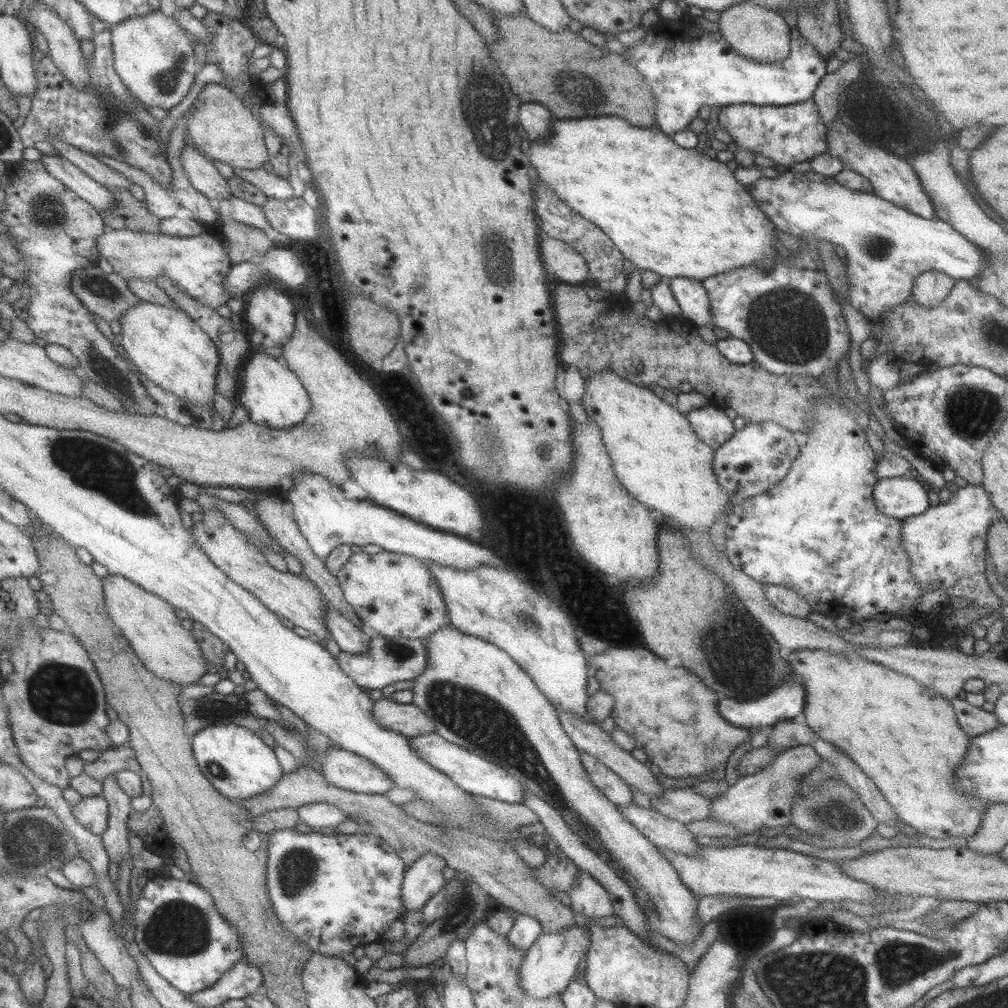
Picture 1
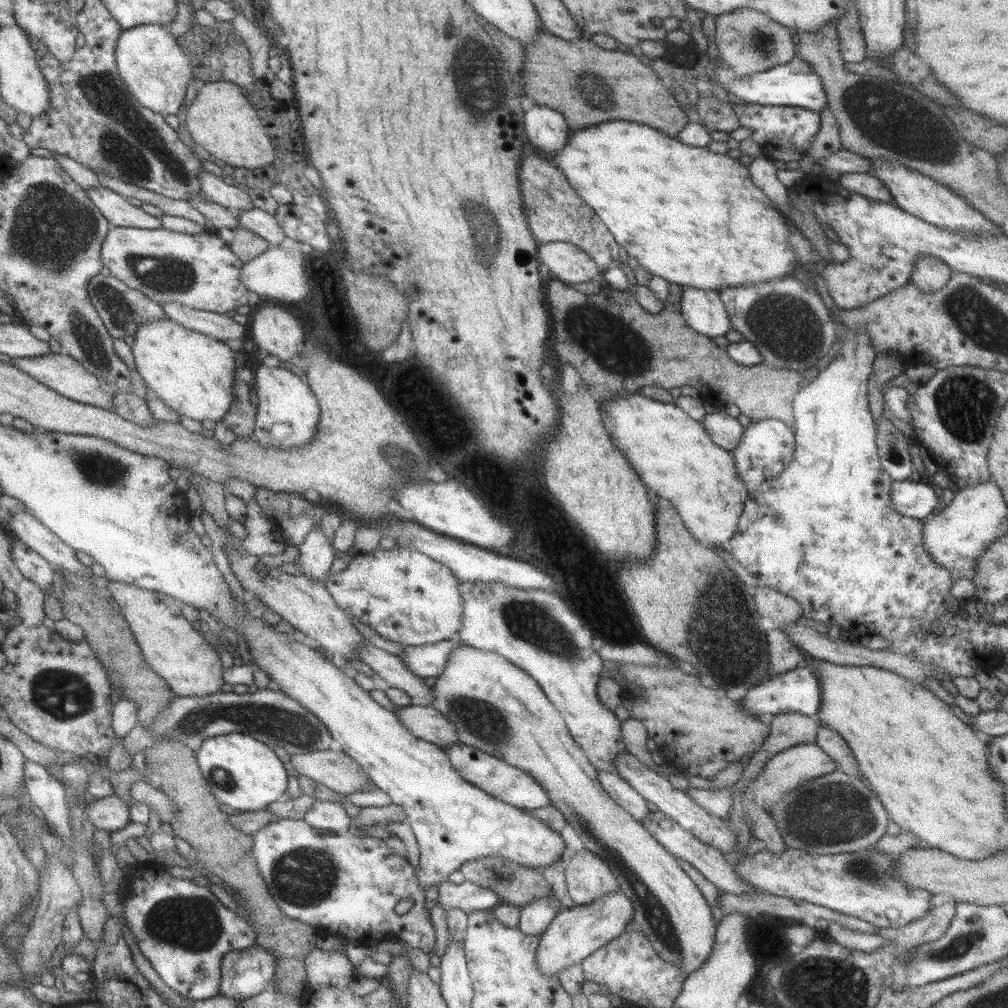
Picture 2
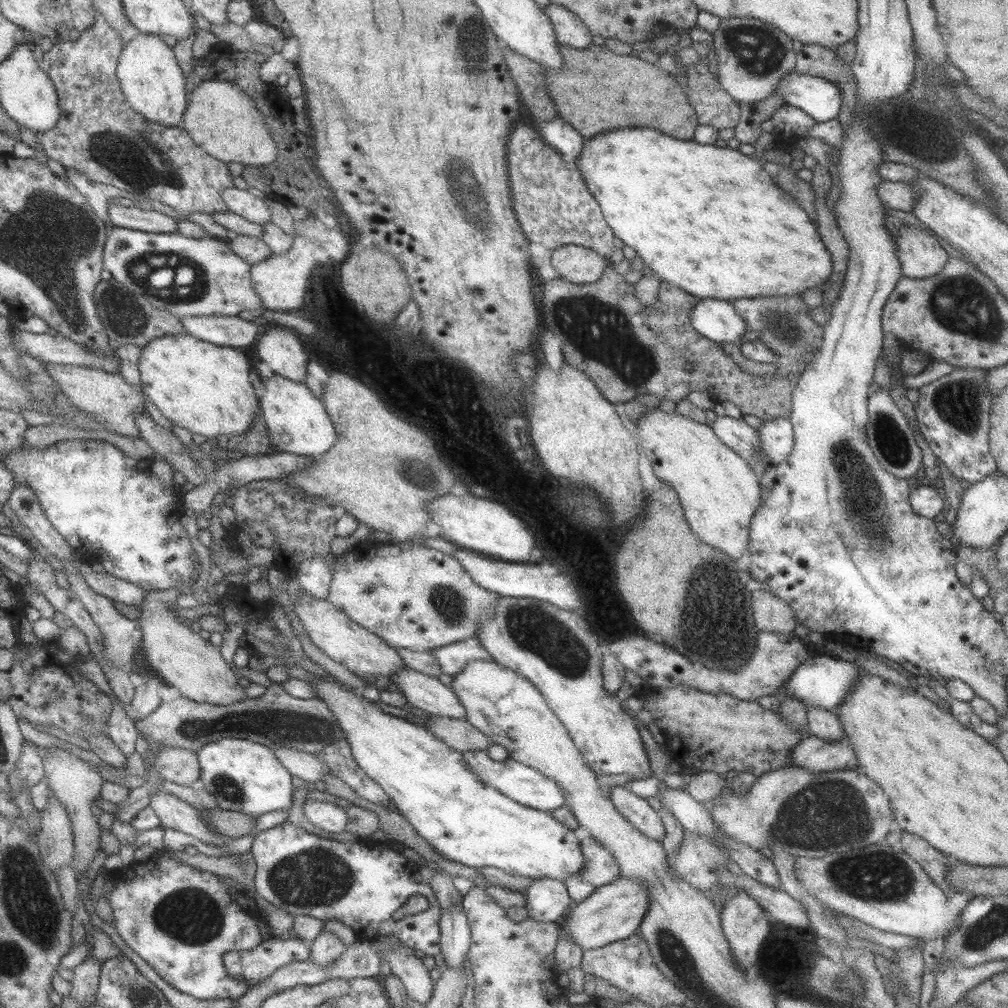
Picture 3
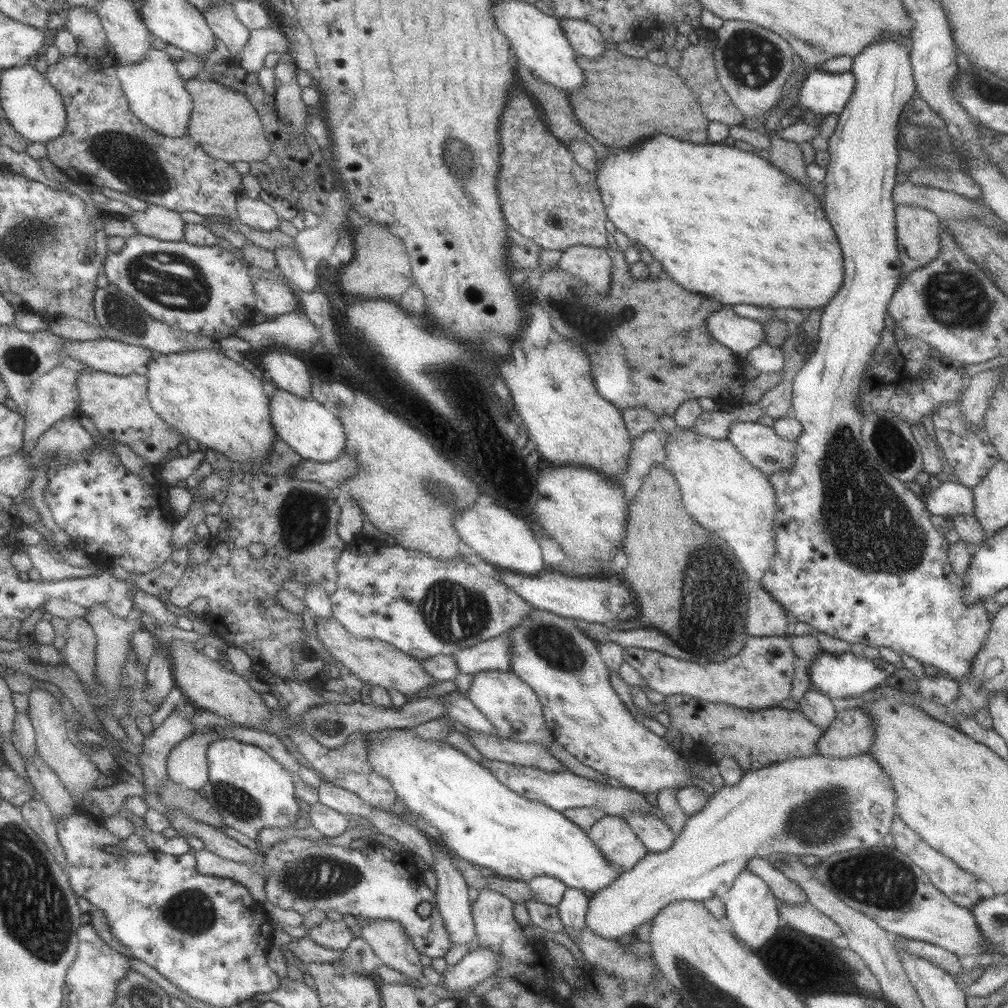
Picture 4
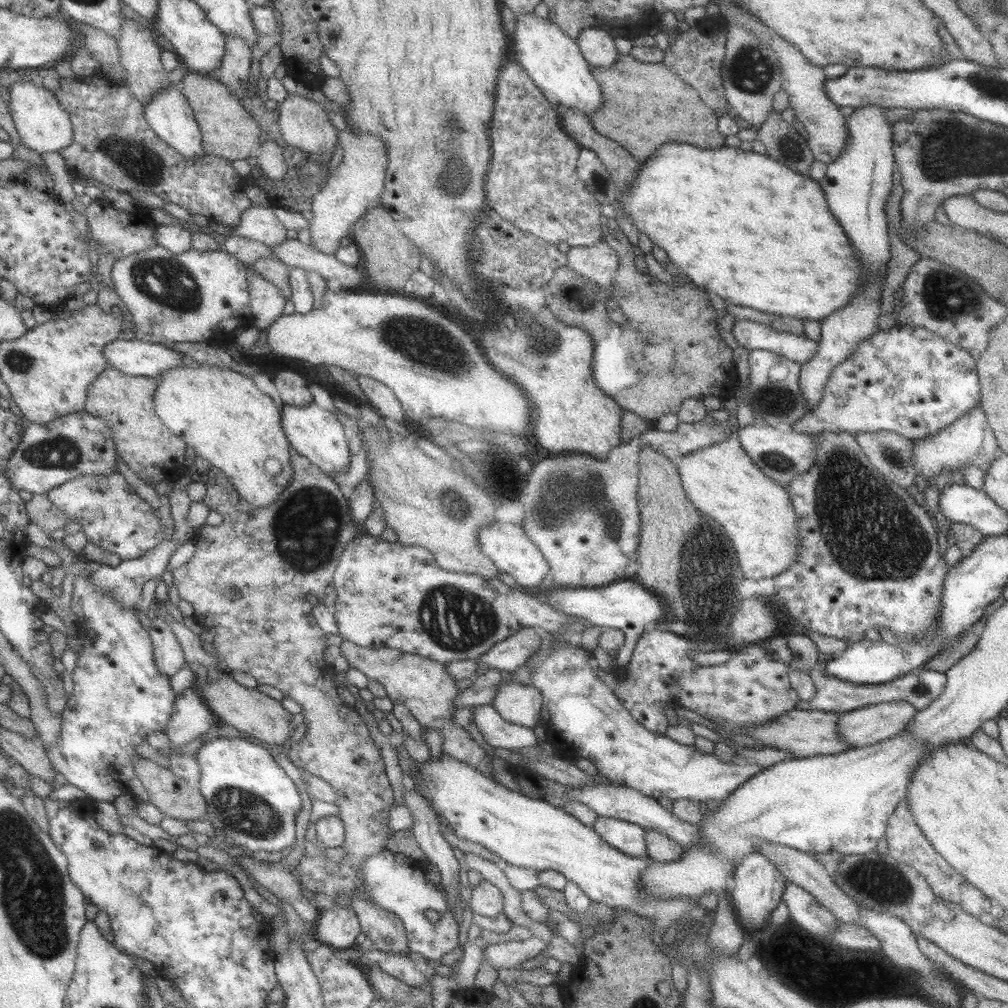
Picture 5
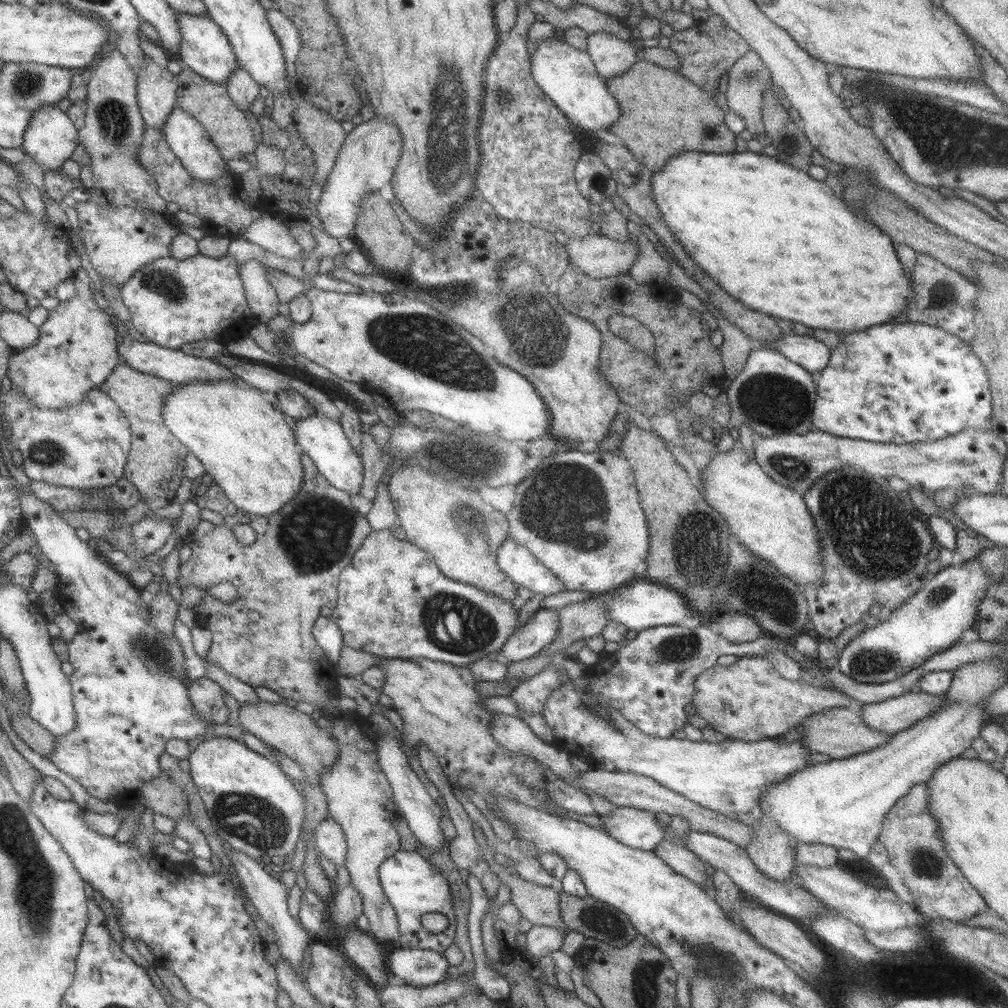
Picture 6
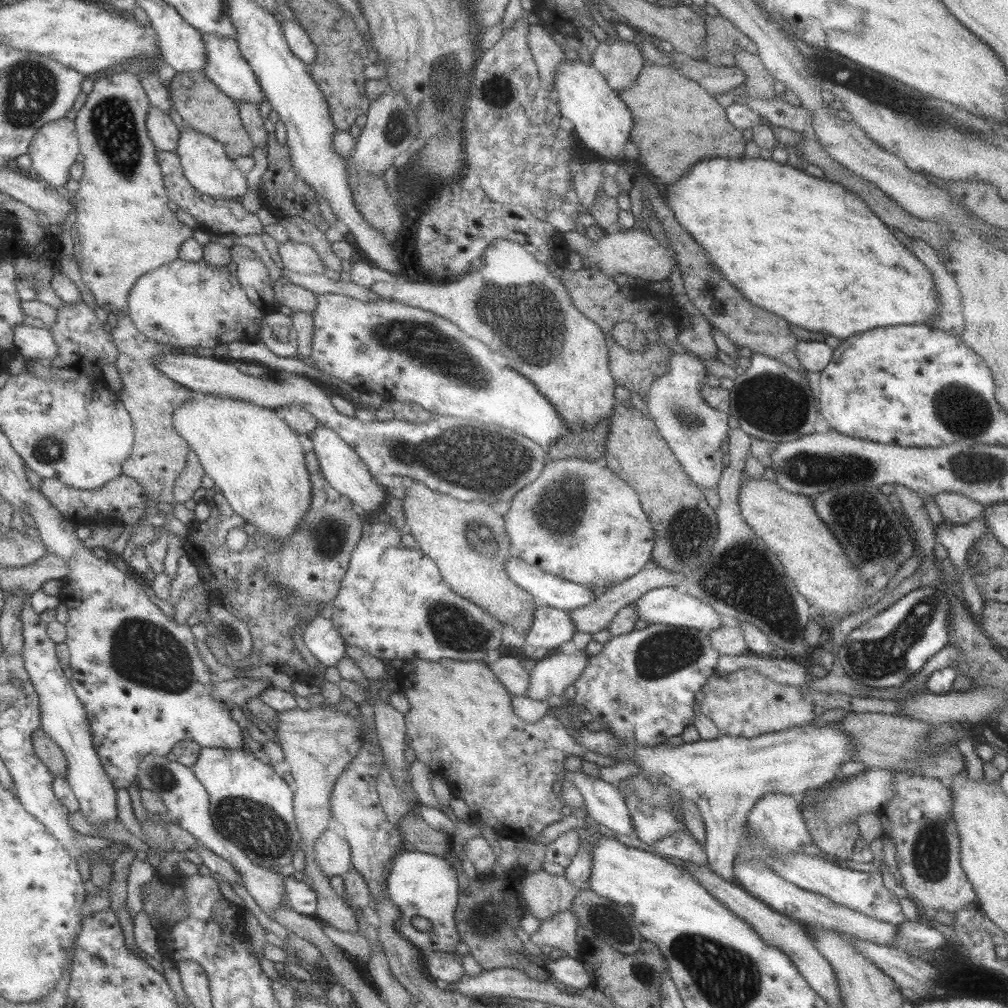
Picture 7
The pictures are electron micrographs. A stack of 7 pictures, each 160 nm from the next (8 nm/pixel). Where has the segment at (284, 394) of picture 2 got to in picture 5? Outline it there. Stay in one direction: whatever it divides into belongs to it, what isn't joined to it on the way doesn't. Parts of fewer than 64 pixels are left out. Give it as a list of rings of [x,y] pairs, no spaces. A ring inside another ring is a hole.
[[[313,401],[305,406],[283,403],[280,410],[280,425],[293,452],[304,456],[331,478],[341,474],[349,462],[348,441],[343,437],[343,429],[335,416],[335,412],[321,409]]]

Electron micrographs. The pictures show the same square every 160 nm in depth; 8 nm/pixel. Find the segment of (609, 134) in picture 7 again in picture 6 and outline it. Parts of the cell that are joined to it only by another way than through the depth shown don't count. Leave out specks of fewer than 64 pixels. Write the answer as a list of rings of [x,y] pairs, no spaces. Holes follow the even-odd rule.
[[[548,37],[536,42],[535,50],[530,54],[530,75],[543,94],[555,103],[555,106],[569,119],[573,126],[578,126],[594,136],[606,136],[607,128],[619,116],[618,102],[607,90],[591,62],[588,52],[567,44],[564,40]]]

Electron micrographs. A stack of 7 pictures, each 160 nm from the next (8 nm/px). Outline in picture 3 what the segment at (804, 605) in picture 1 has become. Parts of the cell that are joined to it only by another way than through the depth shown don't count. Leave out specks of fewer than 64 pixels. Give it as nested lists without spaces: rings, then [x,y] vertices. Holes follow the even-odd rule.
[[[755,586],[753,618],[757,630],[791,633],[797,623],[793,609],[764,587]]]

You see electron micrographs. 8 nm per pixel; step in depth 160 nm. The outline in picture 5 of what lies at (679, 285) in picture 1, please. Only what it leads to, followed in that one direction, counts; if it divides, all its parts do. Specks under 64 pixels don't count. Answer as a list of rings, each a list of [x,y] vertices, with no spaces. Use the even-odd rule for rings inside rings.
[[[736,319],[730,334],[739,346],[750,350],[761,349],[780,354],[797,364],[807,362],[816,351],[817,343],[803,334],[775,331],[769,324],[748,319]]]

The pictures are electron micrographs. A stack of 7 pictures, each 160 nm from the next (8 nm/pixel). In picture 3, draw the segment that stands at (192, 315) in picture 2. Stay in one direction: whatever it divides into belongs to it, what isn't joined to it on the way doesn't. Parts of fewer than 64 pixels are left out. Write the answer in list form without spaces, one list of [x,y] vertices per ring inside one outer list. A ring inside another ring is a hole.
[[[183,316],[180,320],[184,332],[193,335],[199,340],[210,342],[219,346],[236,347],[238,349],[246,348],[256,342],[255,338],[260,335],[264,325],[257,326],[252,322],[241,320],[237,316]]]

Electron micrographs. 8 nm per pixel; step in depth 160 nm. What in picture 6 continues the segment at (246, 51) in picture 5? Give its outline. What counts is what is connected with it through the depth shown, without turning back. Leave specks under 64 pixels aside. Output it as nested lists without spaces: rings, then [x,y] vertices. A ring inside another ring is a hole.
[[[237,65],[235,70],[227,77],[224,82],[226,93],[229,98],[244,112],[249,109],[251,102],[258,95],[258,82],[241,66]]]

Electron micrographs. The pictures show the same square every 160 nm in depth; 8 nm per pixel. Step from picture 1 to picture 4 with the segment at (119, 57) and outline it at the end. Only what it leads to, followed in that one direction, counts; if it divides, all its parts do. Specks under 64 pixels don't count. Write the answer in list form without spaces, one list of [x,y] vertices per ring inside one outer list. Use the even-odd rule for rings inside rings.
[[[151,46],[138,61],[117,65],[116,77],[130,111],[145,126],[163,136],[177,138],[187,135],[187,123],[193,108],[192,98],[185,90],[185,81],[175,71],[175,62],[169,59],[163,49],[157,50]]]

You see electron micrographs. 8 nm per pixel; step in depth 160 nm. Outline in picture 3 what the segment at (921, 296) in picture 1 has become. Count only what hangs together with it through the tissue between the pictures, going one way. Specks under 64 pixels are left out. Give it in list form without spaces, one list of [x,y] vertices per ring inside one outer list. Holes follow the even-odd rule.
[[[902,223],[897,233],[896,250],[901,275],[907,278],[931,278],[939,275],[947,263],[948,254],[922,225]]]

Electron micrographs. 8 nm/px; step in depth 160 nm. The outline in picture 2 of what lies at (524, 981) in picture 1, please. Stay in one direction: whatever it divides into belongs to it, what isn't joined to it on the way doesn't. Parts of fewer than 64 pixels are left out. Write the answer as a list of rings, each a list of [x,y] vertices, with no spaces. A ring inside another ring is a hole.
[[[618,889],[599,896],[591,904],[559,910],[539,935],[534,960],[537,970],[546,976],[557,975],[560,970],[580,963],[586,956],[624,931],[627,922],[632,920],[632,910],[631,901]]]

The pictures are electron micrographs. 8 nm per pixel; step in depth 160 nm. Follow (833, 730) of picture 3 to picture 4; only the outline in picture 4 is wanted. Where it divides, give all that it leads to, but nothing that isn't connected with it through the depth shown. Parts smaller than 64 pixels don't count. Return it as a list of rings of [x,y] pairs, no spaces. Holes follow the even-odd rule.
[[[812,686],[801,697],[797,710],[821,731],[827,730],[827,727],[833,723],[836,714],[831,703],[831,698],[815,690]]]

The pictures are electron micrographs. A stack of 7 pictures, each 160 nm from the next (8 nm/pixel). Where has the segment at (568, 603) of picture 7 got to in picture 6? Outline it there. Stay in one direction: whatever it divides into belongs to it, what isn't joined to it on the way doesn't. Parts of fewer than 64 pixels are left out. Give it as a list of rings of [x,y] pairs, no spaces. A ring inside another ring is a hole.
[[[509,536],[498,546],[496,563],[499,570],[519,587],[543,596],[565,591],[546,566]]]

